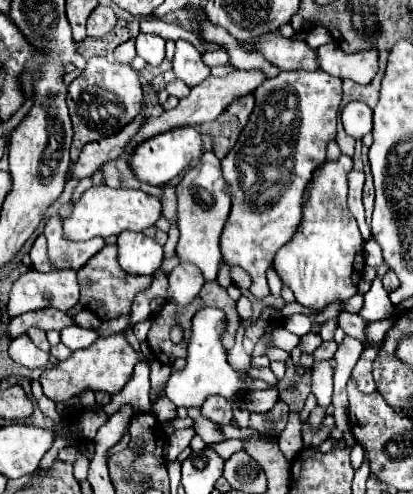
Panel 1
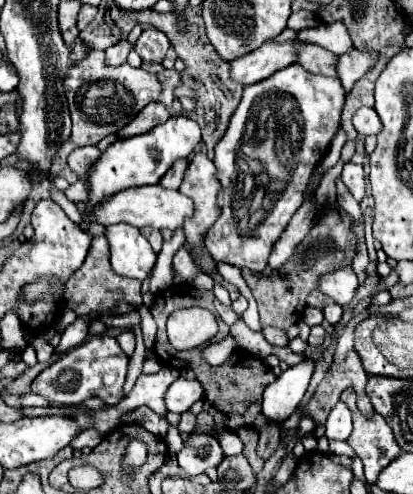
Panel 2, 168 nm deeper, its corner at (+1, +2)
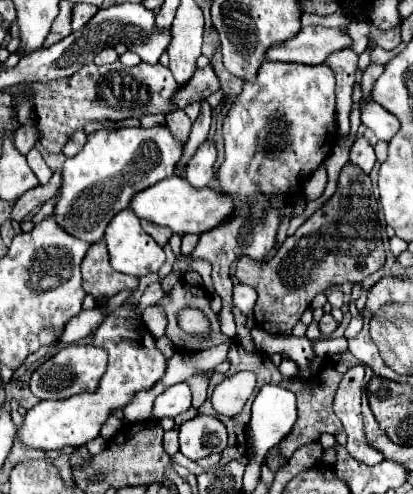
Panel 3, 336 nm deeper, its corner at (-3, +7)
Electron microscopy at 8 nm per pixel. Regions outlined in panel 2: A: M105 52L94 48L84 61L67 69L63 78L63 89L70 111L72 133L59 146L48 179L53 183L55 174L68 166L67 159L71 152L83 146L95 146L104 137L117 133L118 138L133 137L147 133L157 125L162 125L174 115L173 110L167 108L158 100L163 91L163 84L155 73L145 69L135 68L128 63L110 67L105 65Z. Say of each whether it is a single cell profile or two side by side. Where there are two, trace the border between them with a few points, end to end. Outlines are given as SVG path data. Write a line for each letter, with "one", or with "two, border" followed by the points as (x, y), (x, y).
A: two, border (158, 100), (147, 104), (117, 134)

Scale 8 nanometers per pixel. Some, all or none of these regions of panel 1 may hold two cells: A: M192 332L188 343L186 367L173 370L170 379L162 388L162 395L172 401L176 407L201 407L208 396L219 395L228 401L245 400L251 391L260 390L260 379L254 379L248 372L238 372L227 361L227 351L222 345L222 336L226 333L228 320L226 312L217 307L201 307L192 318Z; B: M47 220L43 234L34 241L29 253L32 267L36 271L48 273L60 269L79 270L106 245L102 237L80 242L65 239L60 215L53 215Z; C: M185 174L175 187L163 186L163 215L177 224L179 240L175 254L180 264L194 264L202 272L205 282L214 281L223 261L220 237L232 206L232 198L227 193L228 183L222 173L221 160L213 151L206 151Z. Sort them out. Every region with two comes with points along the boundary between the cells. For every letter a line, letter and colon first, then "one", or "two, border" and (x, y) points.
A: one
B: two, border (43, 234), (48, 259), (58, 269)
C: two, border (175, 187), (175, 205), (176, 222)

